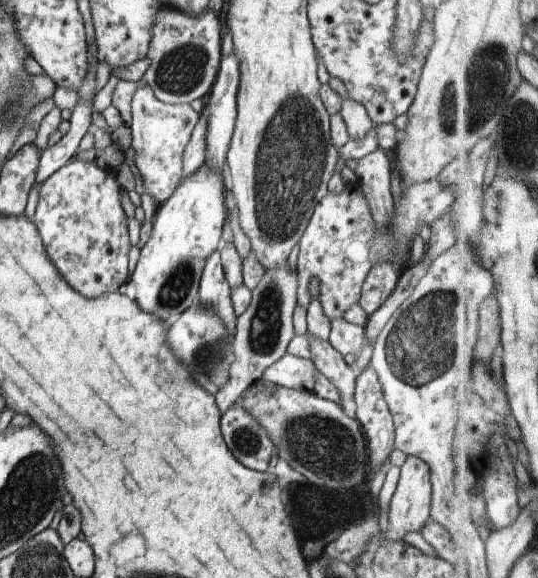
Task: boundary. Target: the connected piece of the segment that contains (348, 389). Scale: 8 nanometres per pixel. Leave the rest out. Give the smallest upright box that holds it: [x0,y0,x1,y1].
[305,336,356,406]

